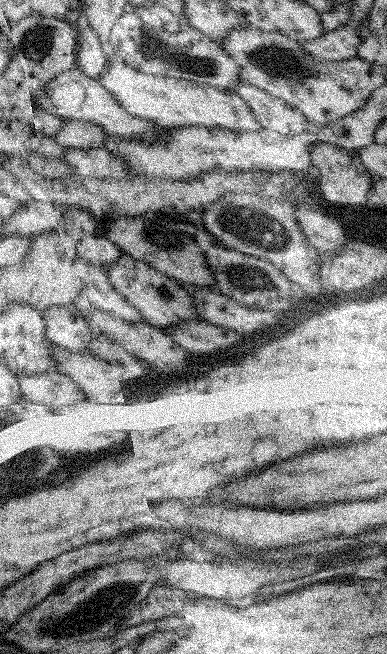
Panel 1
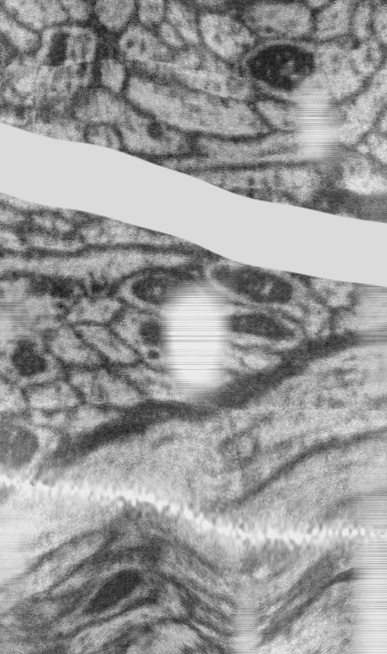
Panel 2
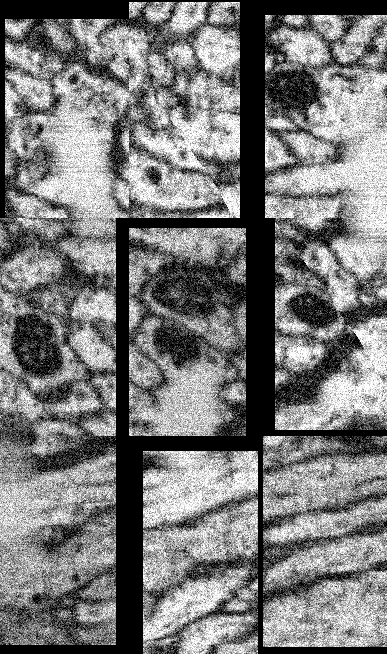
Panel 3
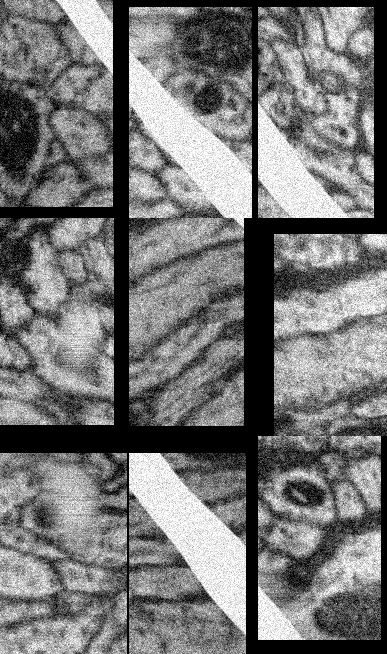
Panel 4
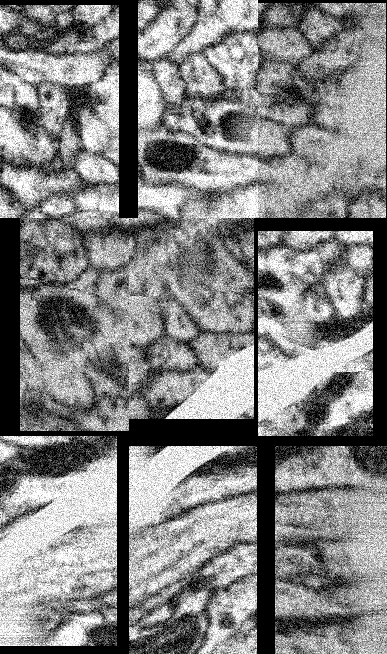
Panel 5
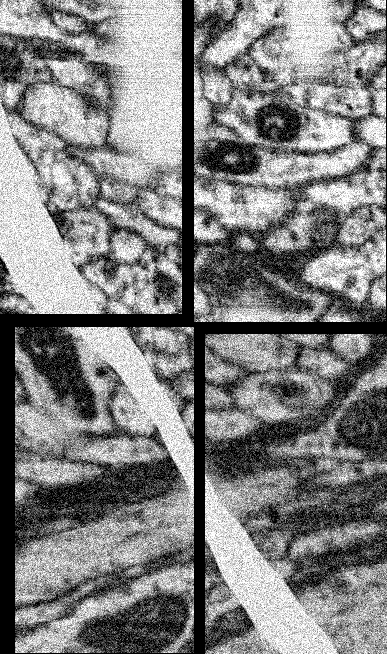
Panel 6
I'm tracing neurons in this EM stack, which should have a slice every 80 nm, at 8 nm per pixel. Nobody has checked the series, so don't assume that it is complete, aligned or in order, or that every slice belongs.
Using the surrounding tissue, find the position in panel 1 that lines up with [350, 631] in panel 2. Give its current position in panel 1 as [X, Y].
[336, 636]

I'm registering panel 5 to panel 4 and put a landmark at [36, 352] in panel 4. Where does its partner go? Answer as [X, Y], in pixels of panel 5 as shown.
[110, 162]

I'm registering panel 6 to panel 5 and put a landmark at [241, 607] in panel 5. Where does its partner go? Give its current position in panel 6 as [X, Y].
[215, 613]

